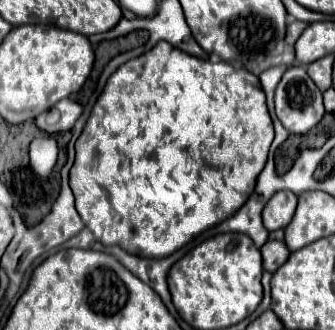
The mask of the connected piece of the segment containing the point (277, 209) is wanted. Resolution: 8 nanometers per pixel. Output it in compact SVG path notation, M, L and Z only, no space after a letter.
M276 192L268 204L264 206L262 210L262 220L264 220L264 228L266 230L278 230L278 228L284 228L292 216L294 216L294 210L296 210L296 194L292 192Z

